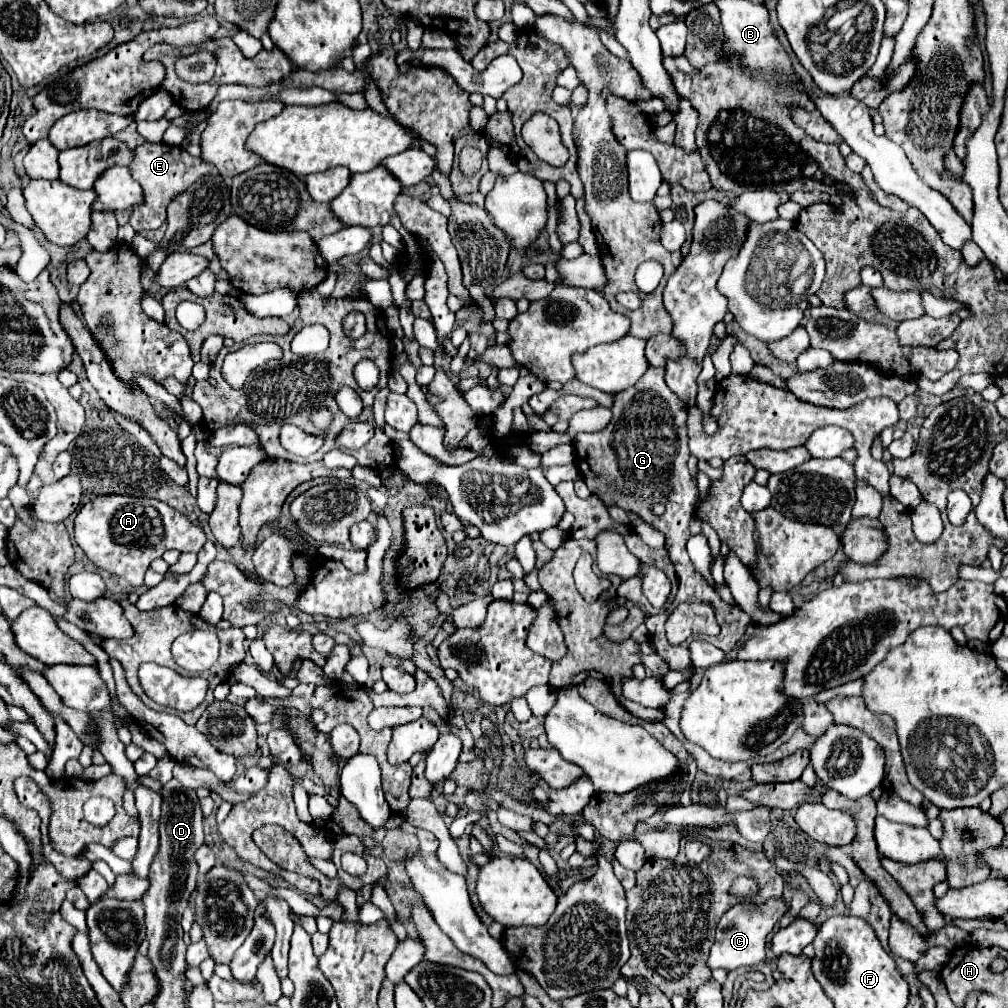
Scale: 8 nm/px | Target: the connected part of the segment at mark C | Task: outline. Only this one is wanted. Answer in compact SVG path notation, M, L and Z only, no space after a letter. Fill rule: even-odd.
M772 898L762 906L754 906L746 902L734 904L728 912L724 912L724 916L716 926L716 942L710 948L708 966L712 970L716 968L734 970L738 966L754 966L762 962L766 958L766 938L786 912L788 912L788 904L784 898Z

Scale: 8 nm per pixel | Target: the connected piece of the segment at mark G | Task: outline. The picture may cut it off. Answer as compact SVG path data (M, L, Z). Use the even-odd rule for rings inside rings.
M648 368L646 376L642 376L632 388L616 394L616 402L612 408L612 422L594 434L578 432L572 446L576 448L576 466L582 472L584 482L590 492L600 500L616 496L616 504L624 510L640 514L646 522L658 528L666 536L666 550L676 568L678 576L678 594L676 600L658 616L646 618L646 628L650 632L650 640L660 658L664 658L670 670L688 672L694 670L688 646L693 639L688 638L680 646L672 646L664 634L666 616L684 602L708 602L716 612L716 620L722 628L716 638L716 646L722 650L736 650L742 646L752 634L756 624L750 616L738 606L726 604L712 586L692 568L690 558L686 554L686 540L690 538L690 522L694 518L694 506L698 502L696 480L688 470L688 436L686 436L686 404L668 388L664 382L664 368ZM664 504L664 516L654 516L652 506Z

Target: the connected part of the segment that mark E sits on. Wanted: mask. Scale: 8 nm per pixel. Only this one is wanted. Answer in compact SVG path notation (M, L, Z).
M144 142L142 146L134 148L134 152L136 152L136 162L132 162L130 172L144 190L144 204L140 208L134 208L130 216L130 224L136 232L160 228L166 222L166 206L170 204L170 200L180 190L186 190L190 184L194 184L200 176L216 170L212 164L190 156L184 148L170 146L166 142L154 142L154 144Z

